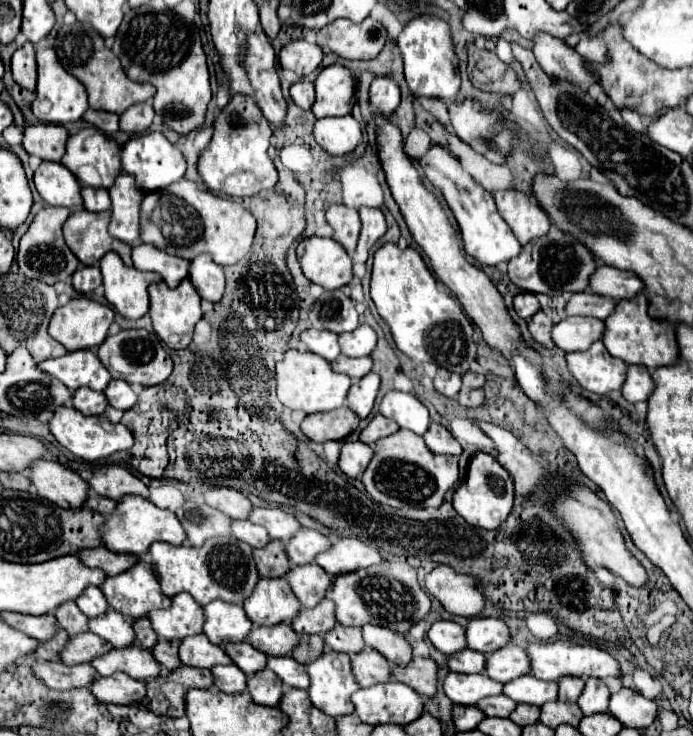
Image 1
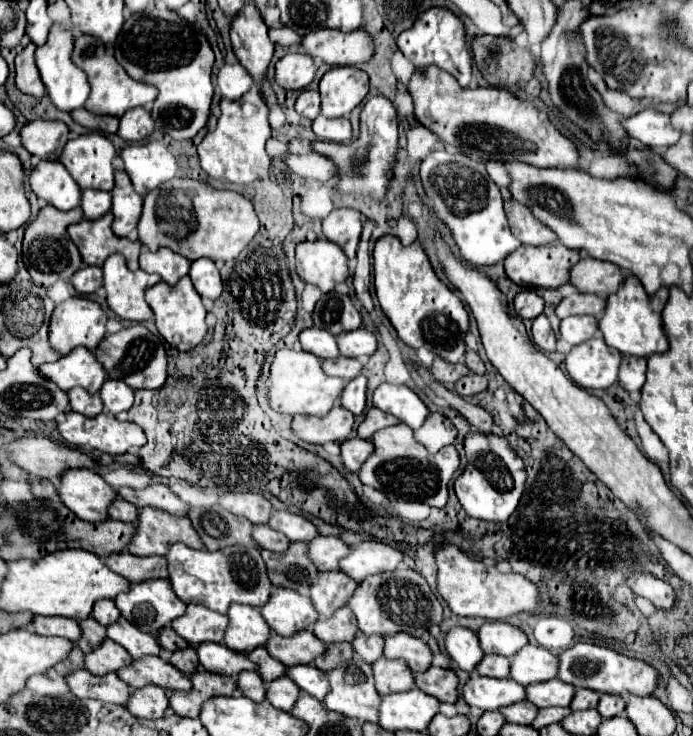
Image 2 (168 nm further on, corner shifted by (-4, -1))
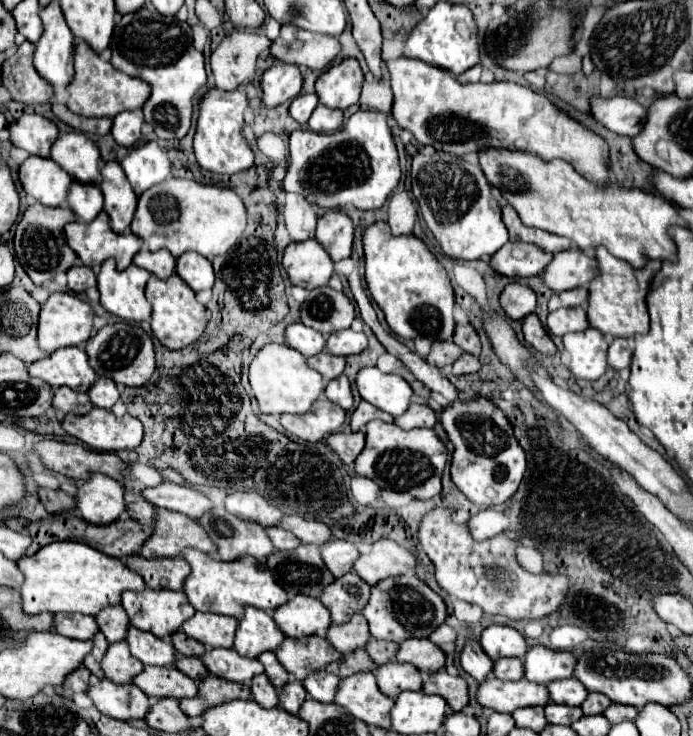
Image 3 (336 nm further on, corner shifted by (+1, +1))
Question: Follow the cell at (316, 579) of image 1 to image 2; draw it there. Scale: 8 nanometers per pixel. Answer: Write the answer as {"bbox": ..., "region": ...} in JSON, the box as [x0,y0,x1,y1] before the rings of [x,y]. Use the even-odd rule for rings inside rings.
{"bbox":[310,572,358,618],"region":[[[320,572],[318,580],[310,586],[310,600],[320,618],[332,616],[332,612],[348,602],[358,582],[348,578],[344,572]]]}

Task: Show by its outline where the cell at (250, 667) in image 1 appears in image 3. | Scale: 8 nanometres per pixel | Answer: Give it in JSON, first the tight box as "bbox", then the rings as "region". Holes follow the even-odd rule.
{"bbox":[259,652,289,690],"region":[[[265,652],[263,656],[259,656],[259,660],[263,662],[263,666],[265,666],[265,674],[269,676],[271,684],[273,684],[277,690],[281,690],[281,686],[285,686],[285,684],[289,682],[289,674],[287,674],[287,670],[279,664],[279,660],[275,658],[273,652]]]}

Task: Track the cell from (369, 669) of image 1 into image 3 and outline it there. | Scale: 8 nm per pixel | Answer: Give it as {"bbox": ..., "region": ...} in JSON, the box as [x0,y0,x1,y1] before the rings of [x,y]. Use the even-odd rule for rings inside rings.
{"bbox":[375,662,423,698],"region":[[[387,662],[375,670],[377,684],[383,694],[389,698],[397,698],[401,690],[421,690],[423,680],[421,672],[415,666],[401,662]]]}

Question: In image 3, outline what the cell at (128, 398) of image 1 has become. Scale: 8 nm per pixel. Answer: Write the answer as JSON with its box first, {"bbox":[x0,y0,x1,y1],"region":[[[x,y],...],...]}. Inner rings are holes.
{"bbox":[89,378,119,410],"region":[[[99,378],[91,388],[89,388],[89,398],[93,402],[93,406],[111,410],[111,406],[119,400],[119,390],[115,386],[115,382],[109,382],[109,378]]]}

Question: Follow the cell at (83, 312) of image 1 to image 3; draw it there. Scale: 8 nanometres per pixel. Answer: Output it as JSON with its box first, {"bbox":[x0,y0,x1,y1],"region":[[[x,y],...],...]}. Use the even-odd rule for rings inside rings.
{"bbox":[37,292,95,354],"region":[[[71,292],[51,294],[39,312],[39,332],[37,332],[39,348],[45,350],[47,354],[51,354],[63,346],[85,344],[91,336],[91,330],[93,330],[93,316],[95,316],[93,308],[87,302],[79,300],[75,294],[71,294]]]}

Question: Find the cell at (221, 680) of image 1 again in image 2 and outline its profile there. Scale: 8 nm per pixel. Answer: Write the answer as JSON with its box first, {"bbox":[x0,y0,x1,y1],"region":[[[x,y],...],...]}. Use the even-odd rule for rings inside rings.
{"bbox":[236,672,266,702],"region":[[[240,672],[236,676],[238,682],[238,692],[254,702],[262,702],[266,696],[266,684],[258,676],[258,672]]]}

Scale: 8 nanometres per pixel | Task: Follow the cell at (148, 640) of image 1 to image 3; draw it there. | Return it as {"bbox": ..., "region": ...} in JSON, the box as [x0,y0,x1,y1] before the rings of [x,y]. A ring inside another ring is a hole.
{"bbox":[171,632,205,656],"region":[[[177,632],[177,634],[173,634],[171,636],[171,640],[173,640],[173,646],[175,646],[175,650],[177,652],[181,652],[183,656],[203,656],[205,654],[205,646],[201,644],[201,642],[197,642],[197,640],[193,640],[193,638],[189,638],[185,632]]]}

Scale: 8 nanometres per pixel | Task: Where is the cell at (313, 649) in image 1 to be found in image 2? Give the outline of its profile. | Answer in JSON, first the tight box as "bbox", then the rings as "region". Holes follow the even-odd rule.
{"bbox":[314,642,352,672],"region":[[[334,642],[326,646],[326,652],[318,658],[314,658],[314,666],[322,672],[328,672],[336,668],[340,662],[346,662],[352,658],[352,648],[350,642]]]}

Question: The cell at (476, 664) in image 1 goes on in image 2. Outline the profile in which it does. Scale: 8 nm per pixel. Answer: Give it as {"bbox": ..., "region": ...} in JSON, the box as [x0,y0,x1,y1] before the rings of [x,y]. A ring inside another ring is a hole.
{"bbox":[476,656,510,678],"region":[[[484,656],[476,670],[476,674],[480,676],[490,676],[490,678],[508,678],[510,672],[510,660],[506,656]]]}

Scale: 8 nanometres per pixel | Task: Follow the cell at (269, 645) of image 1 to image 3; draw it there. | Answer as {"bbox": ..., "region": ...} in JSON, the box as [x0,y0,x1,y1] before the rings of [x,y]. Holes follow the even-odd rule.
{"bbox":[275,636,343,680],"region":[[[305,636],[285,638],[275,656],[289,674],[293,674],[297,680],[305,680],[309,674],[325,668],[329,662],[337,662],[343,654],[321,636]]]}

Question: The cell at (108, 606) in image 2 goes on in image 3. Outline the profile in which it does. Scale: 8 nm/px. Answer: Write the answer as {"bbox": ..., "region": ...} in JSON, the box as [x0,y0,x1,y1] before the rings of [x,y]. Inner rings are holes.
{"bbox":[95,606,131,644],"region":[[[109,606],[101,610],[95,618],[97,618],[101,632],[109,640],[109,644],[125,640],[125,630],[129,630],[131,624],[129,624],[129,616],[125,614],[123,606]]]}

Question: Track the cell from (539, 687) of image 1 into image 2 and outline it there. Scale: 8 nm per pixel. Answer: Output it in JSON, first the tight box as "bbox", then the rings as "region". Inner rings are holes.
{"bbox":[526,678,574,708],"region":[[[558,678],[526,686],[526,700],[530,700],[538,708],[568,706],[572,696],[574,696],[574,688]]]}

